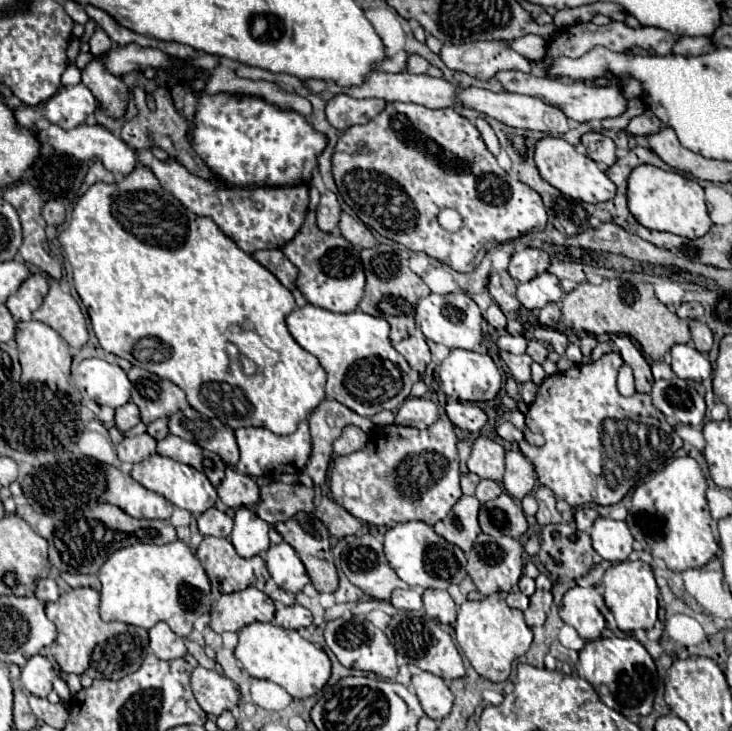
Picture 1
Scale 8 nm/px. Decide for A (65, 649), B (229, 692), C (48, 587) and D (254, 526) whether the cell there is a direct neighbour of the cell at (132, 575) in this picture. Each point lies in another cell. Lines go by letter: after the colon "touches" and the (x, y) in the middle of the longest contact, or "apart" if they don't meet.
A: touches (116, 620)
B: apart
C: apart
D: apart

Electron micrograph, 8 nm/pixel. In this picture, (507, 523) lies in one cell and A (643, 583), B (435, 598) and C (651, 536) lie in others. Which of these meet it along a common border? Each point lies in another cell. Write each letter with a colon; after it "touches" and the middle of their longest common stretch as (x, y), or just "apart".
A: apart
B: apart
C: apart

